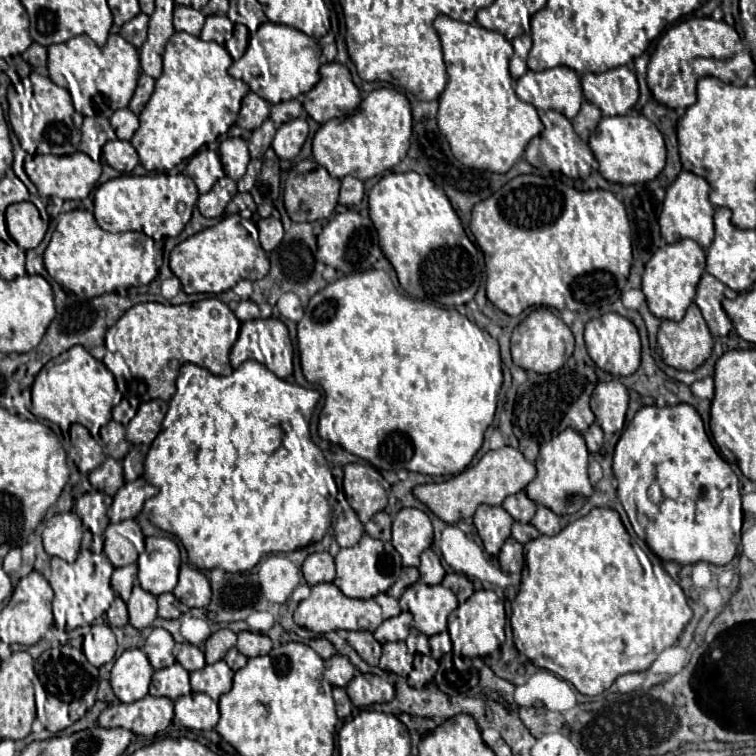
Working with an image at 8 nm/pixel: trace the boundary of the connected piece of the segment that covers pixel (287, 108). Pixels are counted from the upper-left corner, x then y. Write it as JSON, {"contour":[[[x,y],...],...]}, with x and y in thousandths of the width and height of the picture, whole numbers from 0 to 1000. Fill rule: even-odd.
{"contour":[[[385,131],[385,134],[374,134],[358,142],[358,157],[361,163],[369,168],[377,160],[385,160],[390,155],[396,155],[401,149],[401,139],[396,131]]]}

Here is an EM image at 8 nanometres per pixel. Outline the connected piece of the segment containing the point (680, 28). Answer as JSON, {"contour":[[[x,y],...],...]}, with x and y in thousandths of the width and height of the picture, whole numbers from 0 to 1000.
{"contour":[[[911,22],[885,36],[872,52],[856,86],[856,112],[872,136],[888,144],[909,144],[922,134],[919,112],[925,104],[943,99],[956,110],[985,112],[996,97],[999,83],[972,36],[943,22]]]}

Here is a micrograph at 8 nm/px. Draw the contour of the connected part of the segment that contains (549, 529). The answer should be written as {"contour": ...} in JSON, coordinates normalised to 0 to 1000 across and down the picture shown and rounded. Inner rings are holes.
{"contour":[[[713,668],[708,684],[702,687],[702,694],[708,694],[718,708],[737,708],[742,702],[742,684],[734,681],[729,673]]]}

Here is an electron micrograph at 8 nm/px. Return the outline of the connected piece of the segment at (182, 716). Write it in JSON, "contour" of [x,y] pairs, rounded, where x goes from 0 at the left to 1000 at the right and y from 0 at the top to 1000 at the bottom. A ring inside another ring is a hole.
{"contour":[[[253,917],[230,929],[230,951],[250,964],[276,967],[290,954],[290,935],[276,919]]]}

